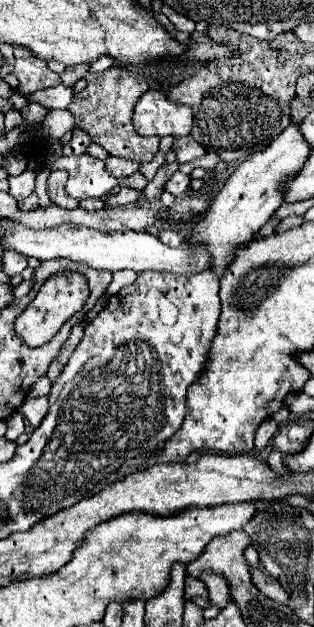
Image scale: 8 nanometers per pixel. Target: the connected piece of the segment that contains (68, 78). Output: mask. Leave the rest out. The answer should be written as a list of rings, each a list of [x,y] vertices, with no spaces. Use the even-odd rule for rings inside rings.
[[[80,64],[78,68],[66,68],[66,70],[60,74],[62,84],[68,86],[68,88],[72,88],[80,78],[84,78],[84,74],[88,72],[88,68],[90,68],[90,66],[86,66],[86,64]]]

